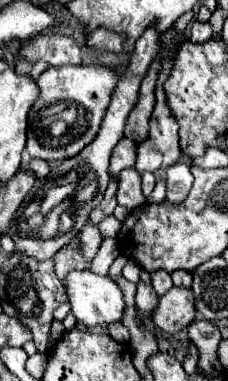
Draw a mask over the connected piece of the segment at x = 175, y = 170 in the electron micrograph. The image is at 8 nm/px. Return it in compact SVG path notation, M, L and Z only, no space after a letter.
M180 161L172 167L168 167L166 171L166 199L172 199L174 203L182 201L192 187L192 173L190 173L190 165Z

